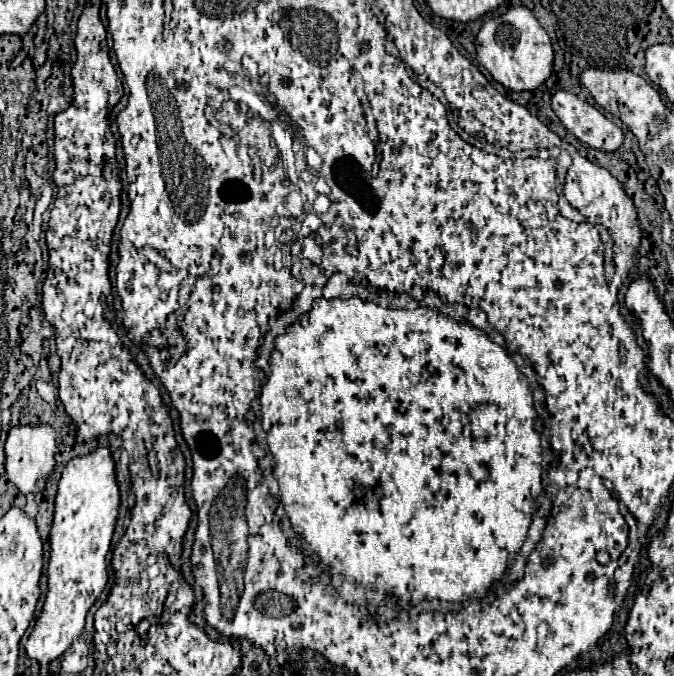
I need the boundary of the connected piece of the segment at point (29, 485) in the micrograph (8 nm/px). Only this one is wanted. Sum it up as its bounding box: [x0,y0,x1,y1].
[5,426,57,492]

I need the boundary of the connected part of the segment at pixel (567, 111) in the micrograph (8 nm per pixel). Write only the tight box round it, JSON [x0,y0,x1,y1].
[551,92,623,152]

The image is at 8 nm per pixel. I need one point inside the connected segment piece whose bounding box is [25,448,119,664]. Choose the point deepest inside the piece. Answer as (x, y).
(87, 503)

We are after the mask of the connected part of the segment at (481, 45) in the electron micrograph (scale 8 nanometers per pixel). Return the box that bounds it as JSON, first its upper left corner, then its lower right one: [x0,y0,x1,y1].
[475,6,553,92]

